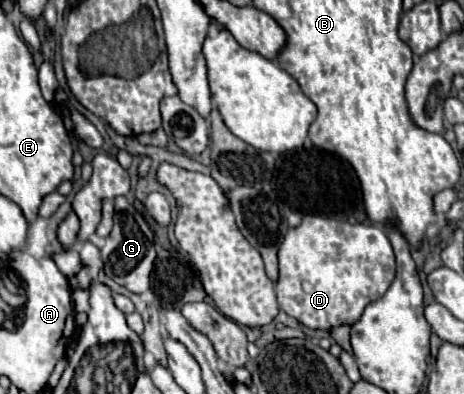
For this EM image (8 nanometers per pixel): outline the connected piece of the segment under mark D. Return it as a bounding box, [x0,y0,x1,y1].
[274,215,396,331]

